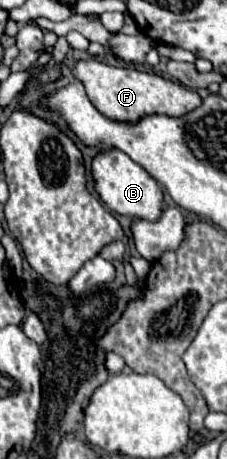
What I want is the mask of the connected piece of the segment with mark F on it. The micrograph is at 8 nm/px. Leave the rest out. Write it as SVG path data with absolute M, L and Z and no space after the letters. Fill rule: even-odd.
M96 60L76 62L72 68L72 74L76 80L80 80L84 84L90 102L104 116L108 116L112 120L136 122L146 114L184 116L202 104L200 96L194 90L184 88L182 84L166 80L158 74L148 74L148 72L140 72L140 70L130 70L130 68L114 68L104 62L96 62Z

